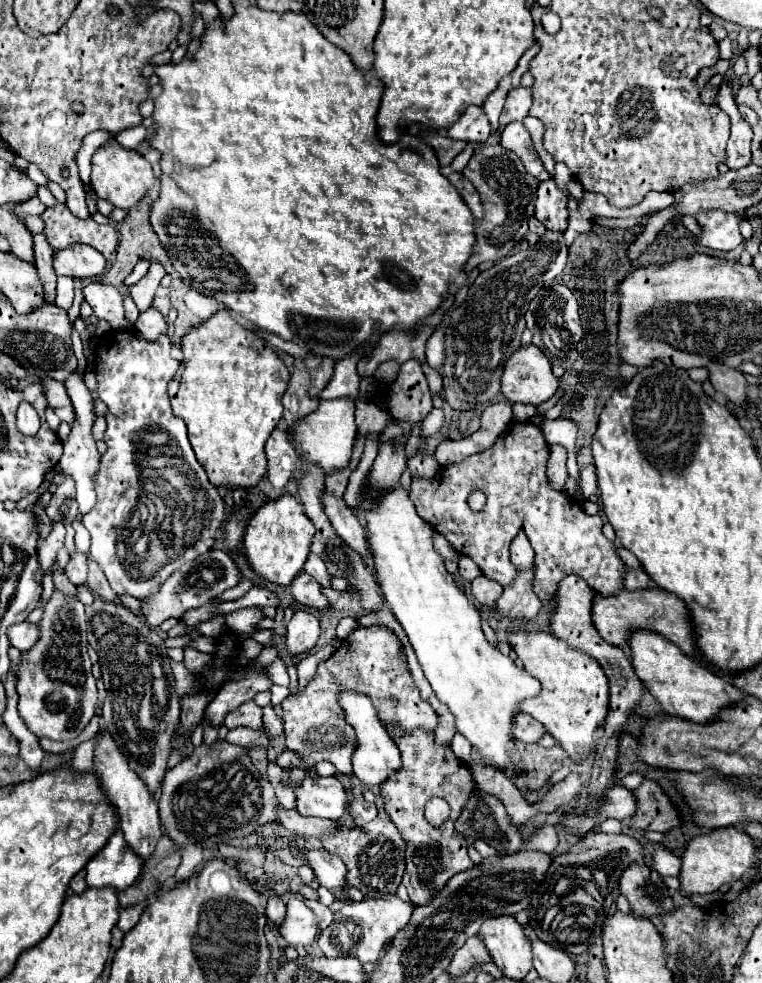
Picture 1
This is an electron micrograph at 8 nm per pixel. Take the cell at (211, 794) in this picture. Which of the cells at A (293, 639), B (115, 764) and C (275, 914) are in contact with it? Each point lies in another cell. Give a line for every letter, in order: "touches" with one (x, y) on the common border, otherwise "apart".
A: apart
B: touches (158, 815)
C: apart

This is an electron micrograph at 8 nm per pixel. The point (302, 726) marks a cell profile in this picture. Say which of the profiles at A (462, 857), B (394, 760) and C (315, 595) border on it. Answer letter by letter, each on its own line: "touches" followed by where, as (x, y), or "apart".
A: touches (409, 731)
B: touches (352, 725)
C: apart

